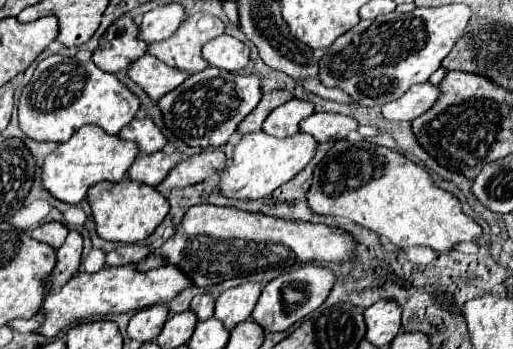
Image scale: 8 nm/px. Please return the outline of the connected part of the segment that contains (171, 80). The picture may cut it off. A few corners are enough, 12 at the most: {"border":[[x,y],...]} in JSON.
{"border":[[144,54],[128,76],[148,94],[162,98],[188,78]]}

